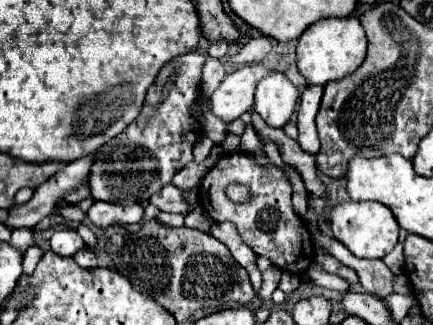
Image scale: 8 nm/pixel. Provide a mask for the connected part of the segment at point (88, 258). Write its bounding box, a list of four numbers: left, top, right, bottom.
[74,247,96,269]

